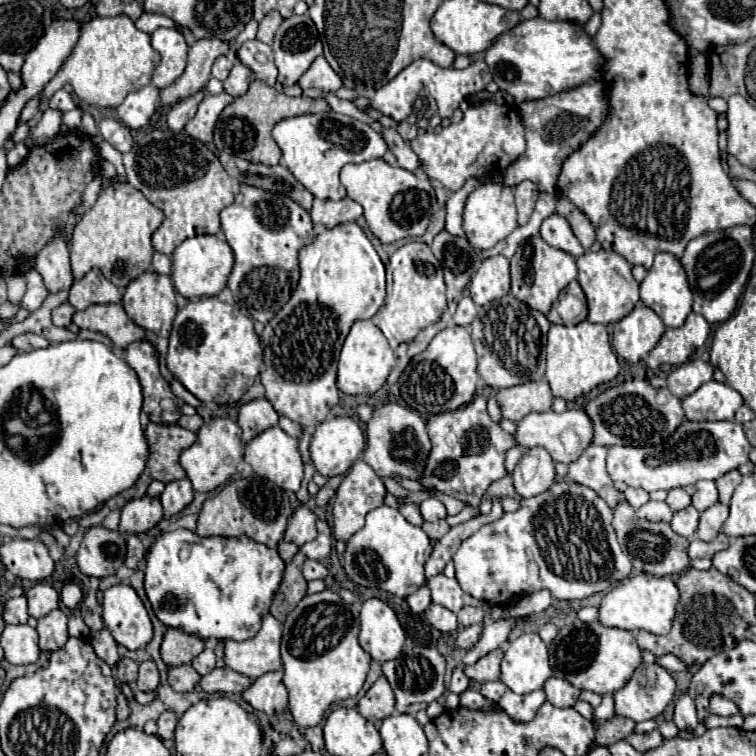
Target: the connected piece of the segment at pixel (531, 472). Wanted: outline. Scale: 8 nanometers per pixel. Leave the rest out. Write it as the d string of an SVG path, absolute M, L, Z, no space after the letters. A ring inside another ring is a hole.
M542 447L528 449L512 473L514 489L522 499L544 493L554 483L554 477L554 461Z

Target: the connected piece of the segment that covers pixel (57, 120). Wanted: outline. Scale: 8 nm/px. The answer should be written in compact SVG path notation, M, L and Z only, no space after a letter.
M46 109L42 119L30 127L30 131L22 143L30 149L30 143L34 143L34 139L50 139L50 135L58 133L60 123L62 123L62 113L58 109Z

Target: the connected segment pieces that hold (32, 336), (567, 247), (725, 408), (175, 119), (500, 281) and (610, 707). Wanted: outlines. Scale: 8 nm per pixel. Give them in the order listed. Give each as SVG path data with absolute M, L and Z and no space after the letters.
M24 333L24 335L16 335L12 341L10 341L12 347L18 349L18 353L26 353L26 351L34 351L34 349L40 349L40 347L48 347L48 339L42 337L42 335L36 335L36 333Z
M550 215L544 223L542 223L542 229L540 229L540 235L542 239L550 245L550 247L558 247L566 253L570 253L574 259L582 257L584 255L584 247L578 243L578 239L574 237L570 225L566 223L564 217L560 215Z
M710 381L682 399L688 421L734 421L736 409L742 405L742 395L726 383Z
M198 91L196 95L180 101L178 105L174 105L166 117L166 123L168 123L168 129L174 131L174 133L180 133L186 125L188 119L194 117L194 111L198 107L198 103L204 99L204 91Z
M494 255L482 261L476 275L472 277L468 289L476 305L486 305L502 295L510 293L510 261L502 255Z
M606 693L602 697L600 707L596 707L596 711L594 711L594 721L606 721L612 715L614 715L614 695L612 693Z

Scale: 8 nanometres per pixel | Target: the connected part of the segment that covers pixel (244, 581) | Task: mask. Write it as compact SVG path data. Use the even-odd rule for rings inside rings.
M176 529L160 533L150 545L146 553L144 587L156 617L166 627L174 627L190 635L198 635L202 639L216 637L244 641L258 631L262 617L268 613L274 593L282 581L282 573L284 561L280 559L278 551L260 545L248 537L198 537L194 531Z

